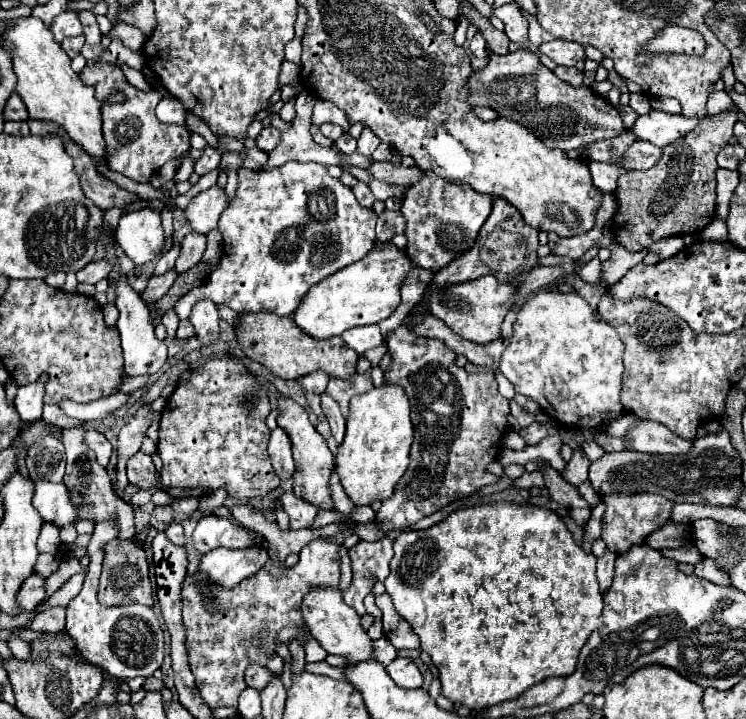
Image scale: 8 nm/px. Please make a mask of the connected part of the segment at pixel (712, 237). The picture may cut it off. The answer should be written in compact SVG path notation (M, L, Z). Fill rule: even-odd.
M713 219L703 231L701 231L701 239L703 241L727 241L727 225L721 219Z

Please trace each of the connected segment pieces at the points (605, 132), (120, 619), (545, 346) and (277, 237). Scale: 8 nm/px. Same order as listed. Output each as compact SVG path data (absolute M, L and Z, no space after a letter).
M523 49L507 55L491 55L487 67L473 71L465 83L467 103L471 107L491 107L503 119L511 119L527 127L537 139L553 149L577 149L597 139L617 137L625 131L621 115L603 97L595 95L585 85L571 87L553 75L535 53Z
M117 517L95 525L95 533L92 533L91 541L86 547L86 555L90 558L87 577L81 587L81 593L75 599L71 599L71 603L67 605L65 629L75 639L79 653L87 661L103 667L109 675L117 679L129 679L137 675L147 677L161 667L165 657L163 631L159 627L153 609L139 603L121 605L121 607L101 607L97 601L97 585L104 558L103 548L111 539L117 539L117 535L119 535Z
M539 291L525 301L513 323L513 337L501 357L501 373L513 383L515 391L535 399L541 409L571 427L599 427L603 421L611 421L623 415L619 401L621 375L623 375L623 343L613 327L609 327L575 291Z
M289 161L271 171L239 169L237 195L219 219L219 231L223 235L223 257L217 269L209 275L207 285L193 288L183 295L175 303L173 311L179 319L187 319L193 305L205 298L215 301L217 305L227 305L237 313L273 311L275 315L289 317L311 285L363 259L373 249L375 223L375 211L361 207L349 187L345 187L339 179L329 177L325 165Z

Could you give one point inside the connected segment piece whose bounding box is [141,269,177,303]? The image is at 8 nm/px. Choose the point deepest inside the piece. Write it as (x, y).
(158, 284)

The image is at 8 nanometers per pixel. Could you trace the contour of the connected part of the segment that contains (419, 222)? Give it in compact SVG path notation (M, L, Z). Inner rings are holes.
M433 171L423 173L423 179L409 185L403 195L401 215L407 221L405 253L413 265L439 271L457 255L473 247L481 225L487 221L493 205L493 195L481 195L471 187L449 183L435 175Z

